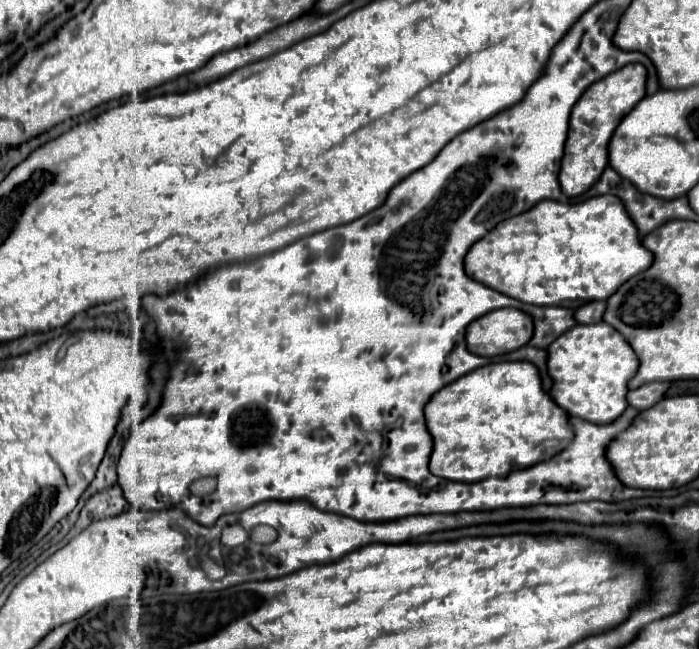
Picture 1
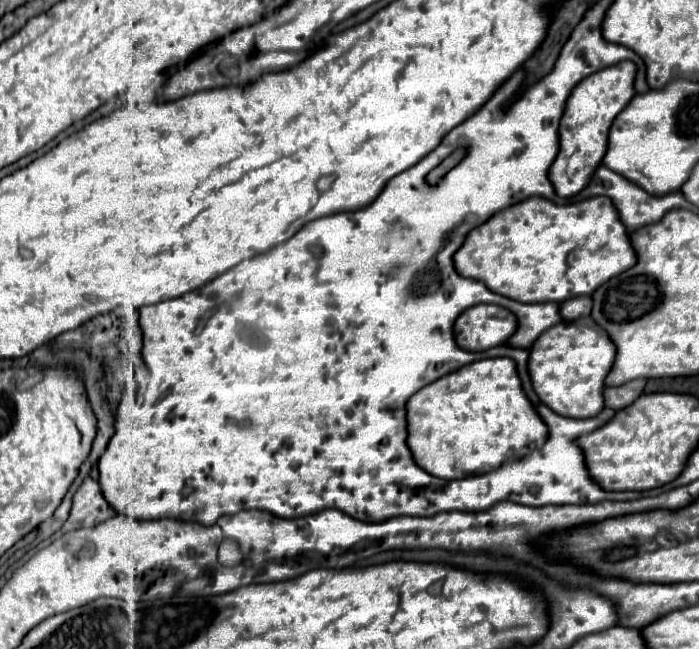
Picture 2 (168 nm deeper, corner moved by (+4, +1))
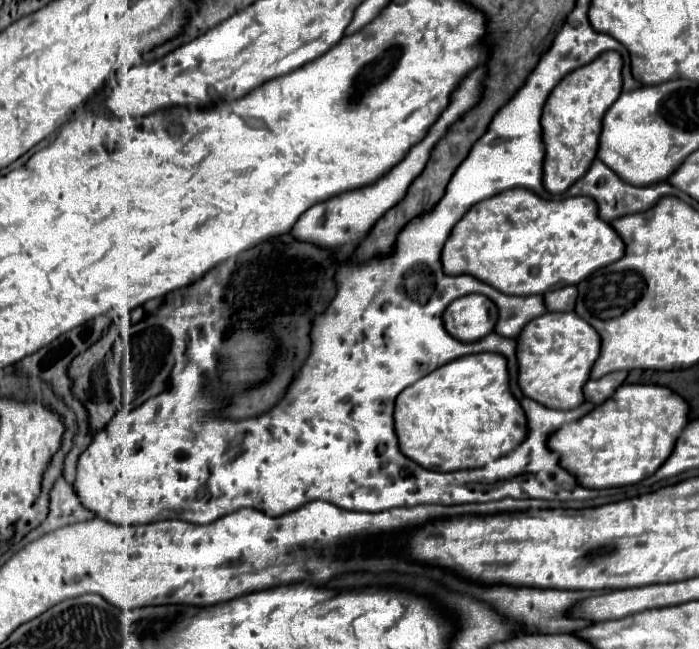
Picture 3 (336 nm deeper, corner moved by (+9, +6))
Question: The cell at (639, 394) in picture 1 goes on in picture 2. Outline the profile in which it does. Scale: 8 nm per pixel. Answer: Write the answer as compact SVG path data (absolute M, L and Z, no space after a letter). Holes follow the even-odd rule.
M634 380L624 388L606 388L606 406L614 410L622 410L630 406L638 396L642 396L644 386L646 386L646 380Z

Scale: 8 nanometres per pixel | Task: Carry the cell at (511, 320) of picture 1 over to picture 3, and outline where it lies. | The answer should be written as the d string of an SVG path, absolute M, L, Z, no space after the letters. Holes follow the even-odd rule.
M479 293L455 299L443 313L443 325L459 341L479 341L493 331L497 323L495 303Z

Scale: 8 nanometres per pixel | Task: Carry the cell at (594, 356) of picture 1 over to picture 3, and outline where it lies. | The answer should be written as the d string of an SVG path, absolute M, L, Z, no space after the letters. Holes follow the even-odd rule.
M575 311L545 313L529 321L517 337L515 351L519 363L519 387L529 399L551 409L571 409L585 401L583 385L599 357L599 335L587 321L579 319Z

